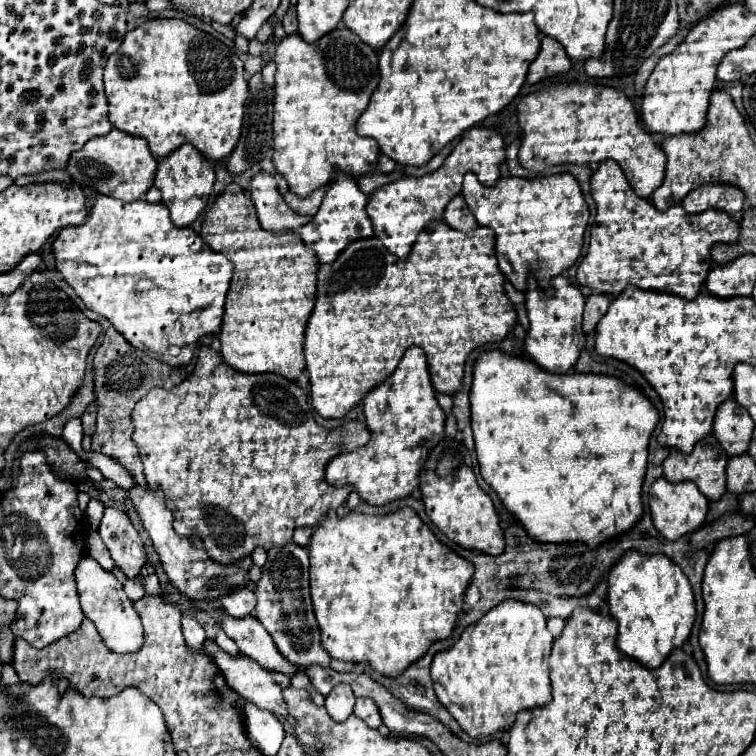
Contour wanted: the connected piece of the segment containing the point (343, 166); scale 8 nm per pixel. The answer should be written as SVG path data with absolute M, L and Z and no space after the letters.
M335 28L313 46L299 34L285 36L277 44L273 58L277 64L273 164L287 180L291 192L309 196L331 180L333 168L351 176L375 172L379 146L373 138L359 136L355 122L379 84L377 58L377 52L349 28Z

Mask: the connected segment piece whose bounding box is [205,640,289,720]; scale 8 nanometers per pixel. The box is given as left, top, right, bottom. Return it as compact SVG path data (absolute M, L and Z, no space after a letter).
M205 640L205 650L213 656L215 664L219 666L221 674L225 676L225 682L241 694L245 700L253 702L261 710L269 710L275 716L287 718L287 706L283 706L281 688L273 682L269 672L259 666L255 660L237 654L231 656L225 650L221 650L213 640Z

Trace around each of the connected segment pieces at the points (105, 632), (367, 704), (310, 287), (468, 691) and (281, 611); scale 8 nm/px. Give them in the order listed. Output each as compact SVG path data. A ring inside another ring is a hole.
M83 554L83 558L77 562L77 568L75 568L75 582L77 582L83 614L95 622L105 644L117 652L139 650L139 644L143 644L143 628L139 622L139 614L133 610L131 600L123 592L123 586L113 576L113 572L103 570L95 558L91 558L89 554Z
M357 698L355 716L359 716L369 728L379 728L381 726L379 708L375 706L375 702L371 698Z
M245 192L219 194L205 212L201 236L234 265L221 332L205 335L218 336L219 333L223 360L239 372L275 372L297 380L305 368L303 330L315 302L315 252L303 246L297 232L263 230L253 202Z
M503 600L477 624L467 626L451 648L435 654L431 664L435 694L471 738L511 728L519 710L551 702L551 644L553 636L535 604Z
M289 542L285 546L273 546L267 552L267 562L261 568L261 578L253 584L257 598L257 620L271 634L277 650L295 666L319 664L329 668L331 656L321 646L321 632L313 614L309 596L309 554L303 546Z

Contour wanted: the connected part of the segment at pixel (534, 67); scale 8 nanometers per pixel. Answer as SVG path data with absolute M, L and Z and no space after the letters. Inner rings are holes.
M543 36L541 38L541 48L539 48L539 54L537 58L531 62L529 66L529 74L527 74L527 82L529 84L535 84L551 74L561 74L561 72L567 72L571 62L569 62L569 56L563 54L563 46L559 46L559 42L555 42L553 38L549 36Z

